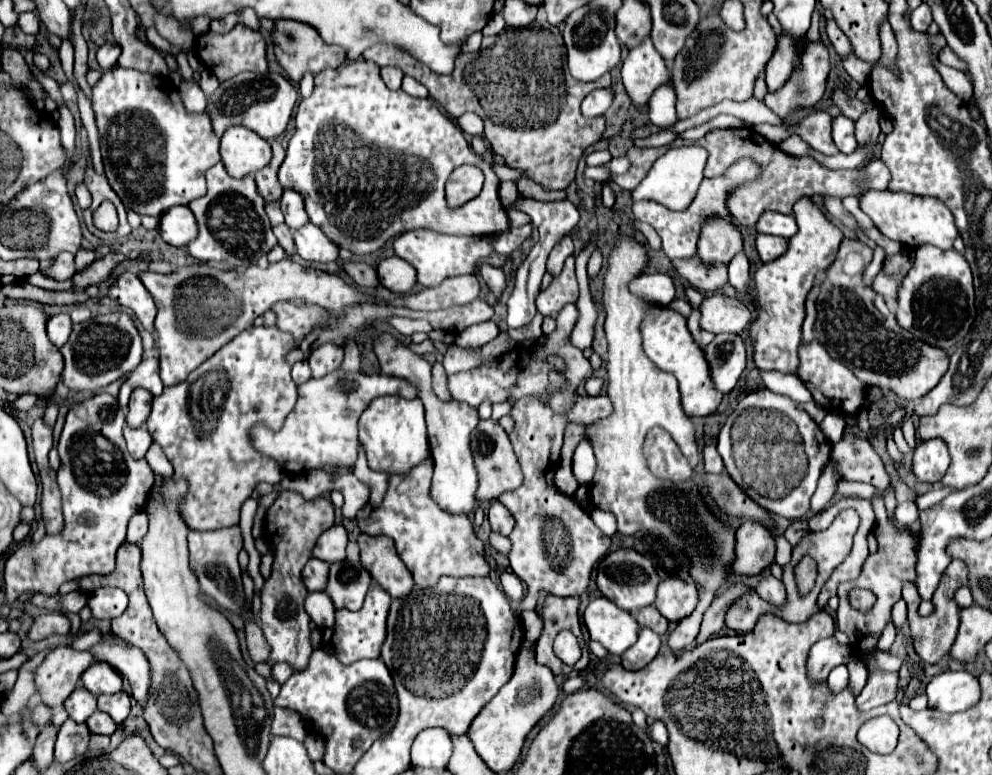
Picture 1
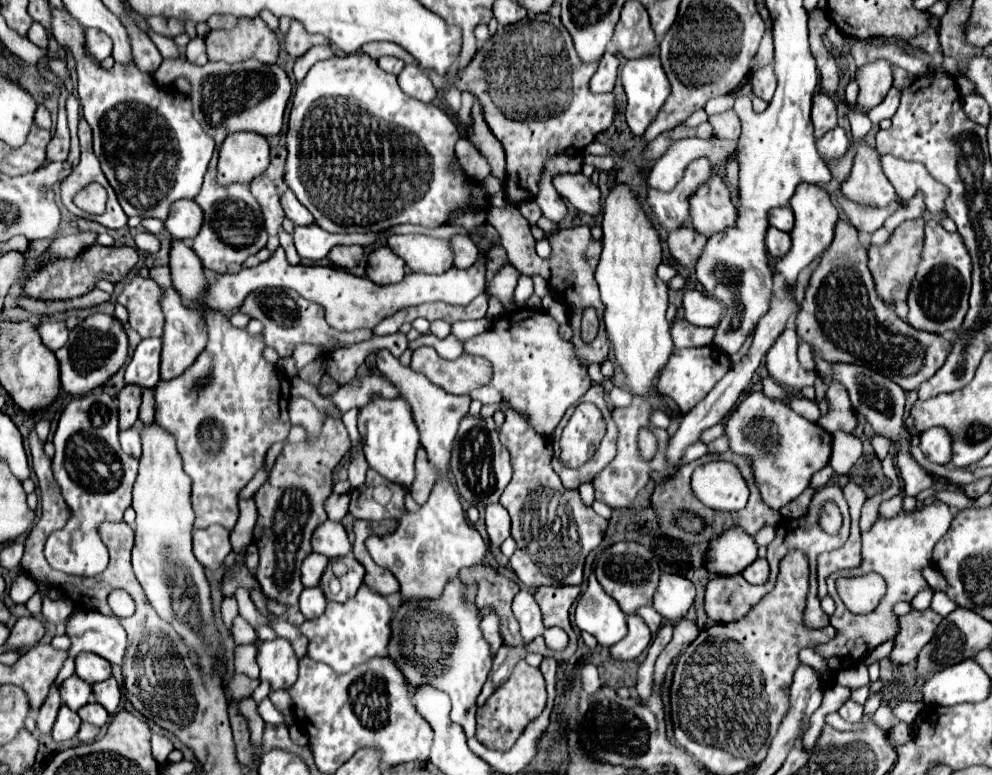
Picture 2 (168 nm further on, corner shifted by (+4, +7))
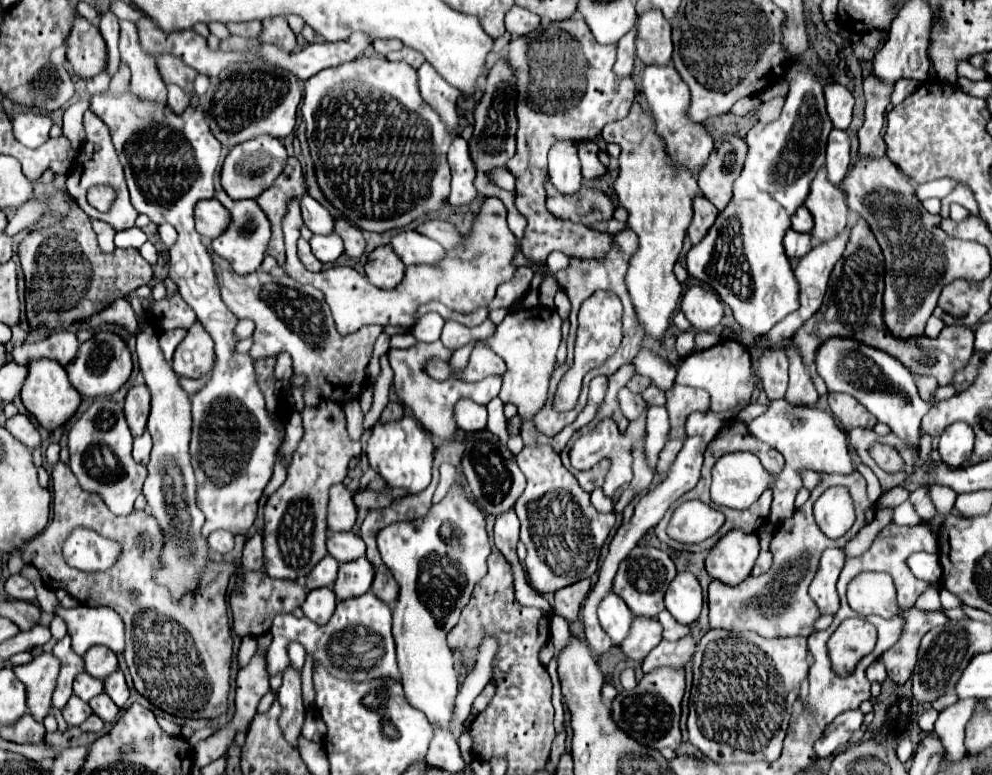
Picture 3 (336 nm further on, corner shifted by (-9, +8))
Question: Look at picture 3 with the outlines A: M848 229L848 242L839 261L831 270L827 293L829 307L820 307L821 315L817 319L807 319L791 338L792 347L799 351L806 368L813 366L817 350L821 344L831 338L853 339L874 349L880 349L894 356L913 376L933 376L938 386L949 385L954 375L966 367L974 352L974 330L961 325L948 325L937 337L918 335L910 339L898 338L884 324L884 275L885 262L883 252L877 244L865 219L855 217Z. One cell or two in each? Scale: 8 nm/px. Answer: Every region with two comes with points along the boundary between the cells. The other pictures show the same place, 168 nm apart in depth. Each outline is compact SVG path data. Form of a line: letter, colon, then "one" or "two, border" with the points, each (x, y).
A: one

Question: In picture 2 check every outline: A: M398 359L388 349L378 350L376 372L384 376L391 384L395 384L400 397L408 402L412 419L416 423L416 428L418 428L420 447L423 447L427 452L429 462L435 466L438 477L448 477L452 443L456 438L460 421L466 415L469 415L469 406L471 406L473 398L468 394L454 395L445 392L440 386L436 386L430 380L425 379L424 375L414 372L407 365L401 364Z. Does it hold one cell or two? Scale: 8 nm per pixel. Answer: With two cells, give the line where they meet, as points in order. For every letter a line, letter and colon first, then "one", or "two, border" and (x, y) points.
A: one

